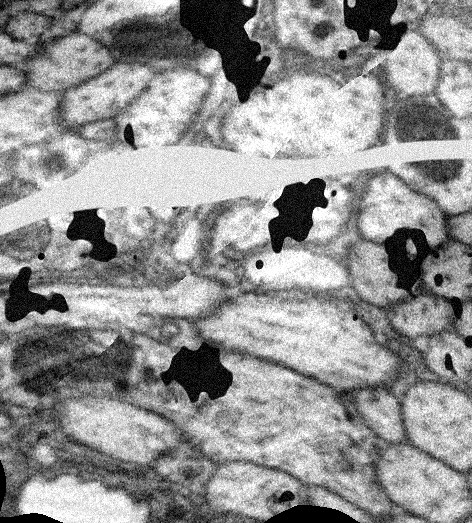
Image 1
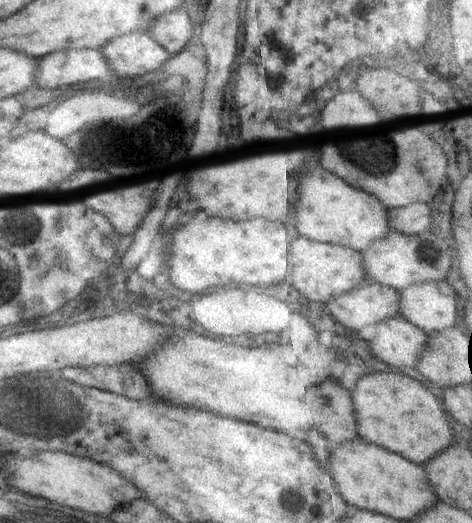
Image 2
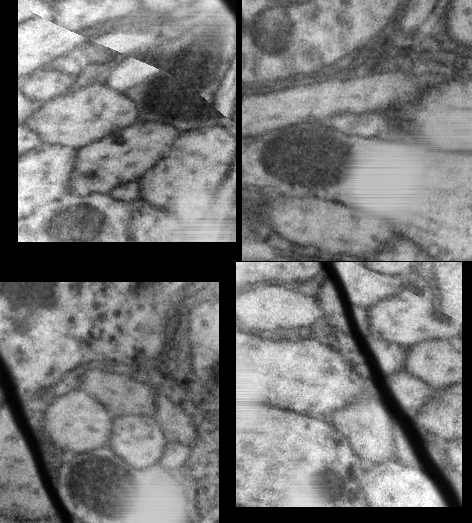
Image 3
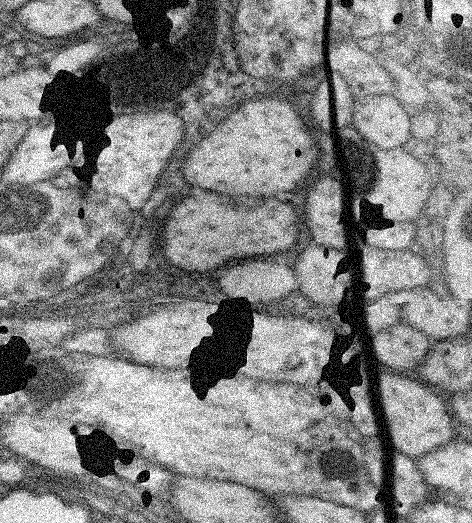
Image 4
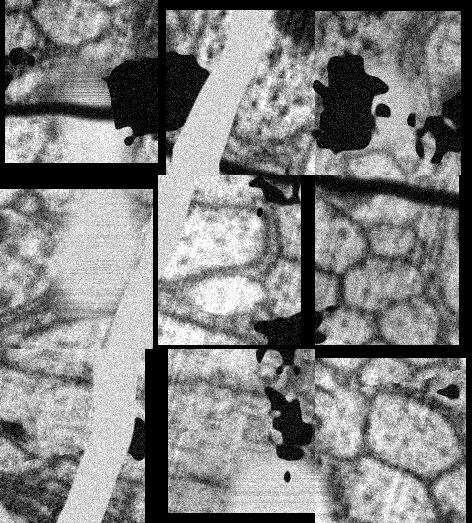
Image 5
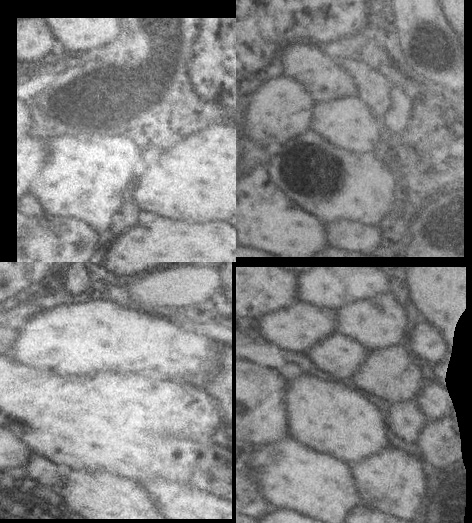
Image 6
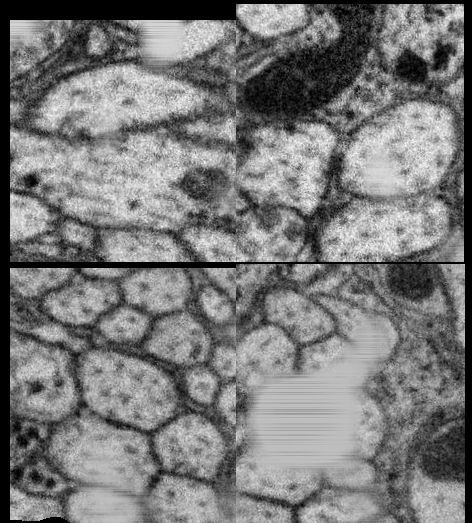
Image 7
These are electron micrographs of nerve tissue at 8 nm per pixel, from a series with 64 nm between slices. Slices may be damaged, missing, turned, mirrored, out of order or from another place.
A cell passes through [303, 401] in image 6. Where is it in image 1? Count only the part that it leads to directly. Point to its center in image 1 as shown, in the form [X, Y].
[441, 421]

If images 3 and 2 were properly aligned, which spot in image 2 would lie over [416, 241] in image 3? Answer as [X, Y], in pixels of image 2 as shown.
[143, 499]

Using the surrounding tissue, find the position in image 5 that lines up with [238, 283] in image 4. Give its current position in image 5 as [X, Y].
[212, 296]

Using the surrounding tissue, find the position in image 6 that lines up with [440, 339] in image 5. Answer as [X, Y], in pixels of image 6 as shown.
[408, 337]

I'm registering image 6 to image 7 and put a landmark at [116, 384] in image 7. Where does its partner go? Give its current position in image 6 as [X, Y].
[317, 409]

